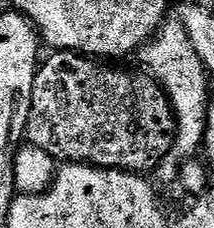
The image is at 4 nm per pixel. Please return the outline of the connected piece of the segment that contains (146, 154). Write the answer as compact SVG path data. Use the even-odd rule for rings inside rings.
M55 51L51 56L44 58L40 62L34 79L29 84L29 95L31 91L31 108L25 111L25 121L37 121L37 123L25 123L25 127L33 127L37 133L45 133L45 139L53 139L55 135L69 135L69 137L77 137L77 135L97 135L97 141L93 137L93 145L97 143L97 151L107 151L107 170L109 171L130 171L132 173L147 173L166 157L172 143L172 138L176 131L175 115L171 109L171 103L167 99L167 94L162 87L159 86L151 76L146 73L138 73L139 75L131 76L127 71L106 71L102 62L96 61L94 58L81 55L77 51Z

